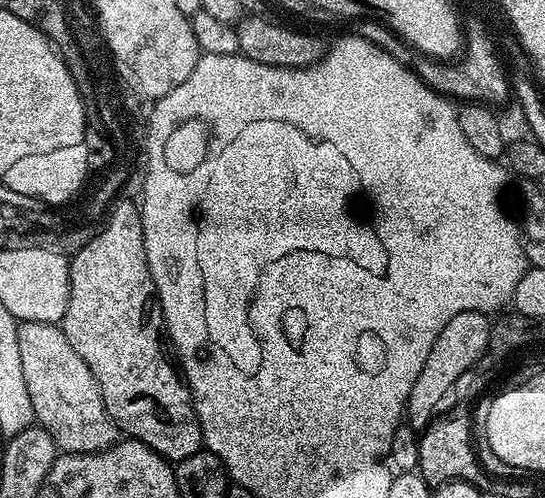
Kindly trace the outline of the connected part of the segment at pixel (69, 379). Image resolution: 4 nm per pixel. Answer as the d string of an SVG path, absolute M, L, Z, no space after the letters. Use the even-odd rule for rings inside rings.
M38 321L21 322L18 349L35 422L50 433L61 452L89 455L106 451L117 442L118 427L108 415L94 373L90 373L86 361L74 353L74 345L66 341L63 326Z

